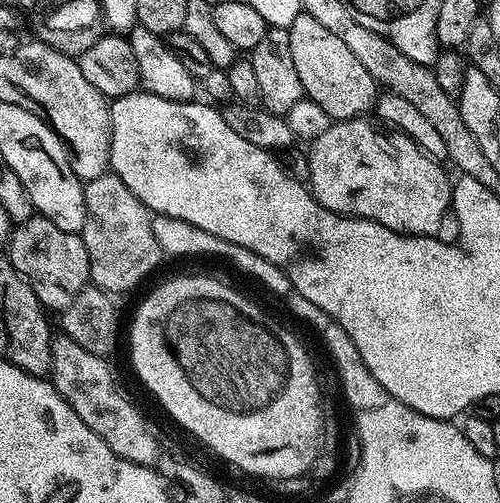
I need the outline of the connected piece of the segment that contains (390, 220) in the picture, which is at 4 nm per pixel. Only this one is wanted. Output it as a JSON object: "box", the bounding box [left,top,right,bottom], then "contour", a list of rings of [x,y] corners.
{"box":[307,117,454,237],"contour":[[[364,117],[336,121],[330,129],[326,129],[326,133],[322,133],[322,137],[311,140],[307,182],[313,197],[335,215],[369,219],[386,229],[396,231],[399,235],[435,237],[438,224],[454,203],[453,180],[451,183],[444,176],[444,171],[440,168],[443,166],[429,157],[410,136],[395,129],[381,129],[375,122],[372,124],[367,123],[368,121]]]}

